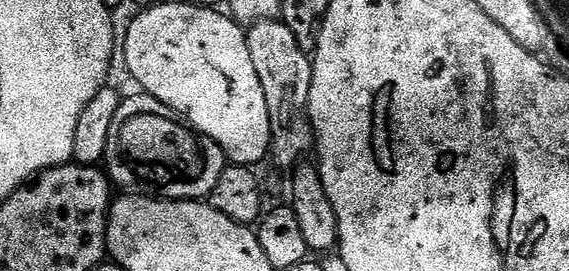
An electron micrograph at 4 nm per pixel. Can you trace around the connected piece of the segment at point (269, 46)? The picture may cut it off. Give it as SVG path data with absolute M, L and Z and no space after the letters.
M280 20L254 21L248 26L245 38L247 51L251 51L251 64L255 67L255 75L259 75L259 87L263 87L263 99L267 99L267 111L271 119L271 161L282 165L286 171L292 170L305 152L315 145L313 127L309 124L309 87L313 78L313 62L303 50L302 42Z

